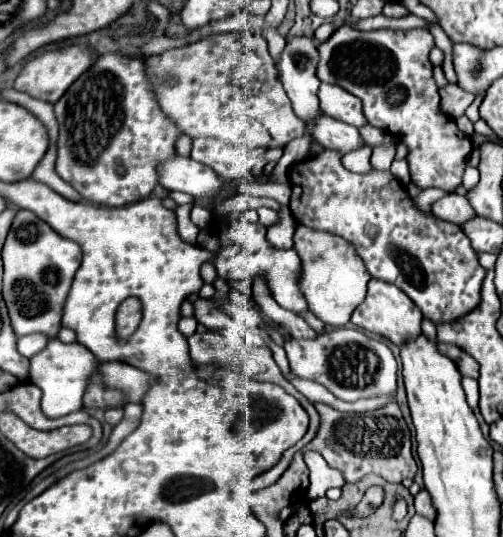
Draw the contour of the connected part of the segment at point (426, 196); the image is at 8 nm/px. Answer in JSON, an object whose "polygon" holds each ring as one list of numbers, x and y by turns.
{"polygon":[[430,188,430,190,422,190,416,198,414,198,414,206,418,206,424,214,432,214,432,202,440,200,442,196,446,196,446,192,438,190,438,188]]}

